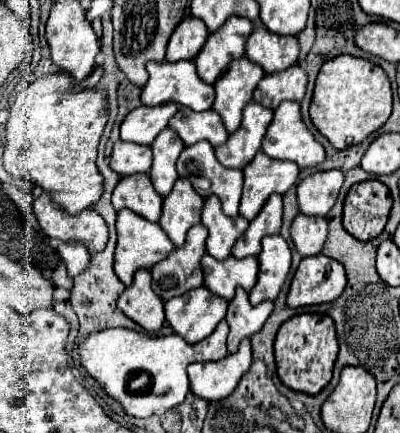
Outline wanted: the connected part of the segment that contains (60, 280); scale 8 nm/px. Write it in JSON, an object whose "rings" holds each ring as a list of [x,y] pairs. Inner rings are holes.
{"rings":[[[58,264],[56,270],[52,272],[52,284],[58,286],[58,288],[66,288],[66,290],[72,290],[72,278],[66,274],[66,266]]]}

